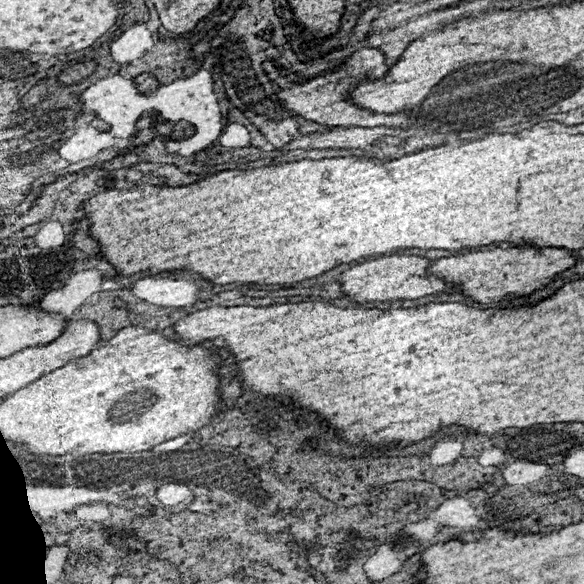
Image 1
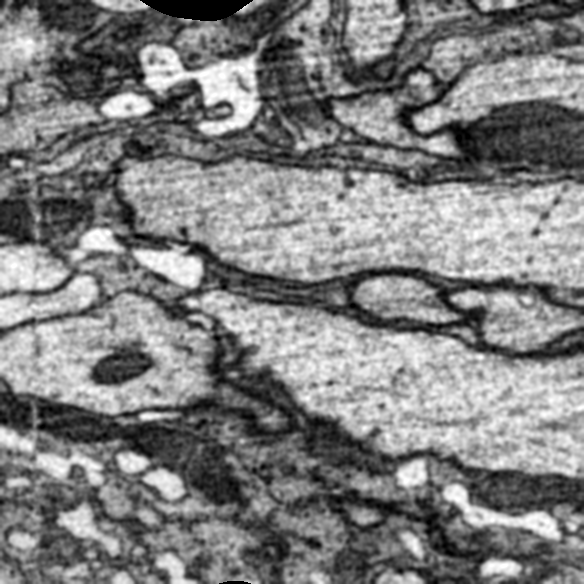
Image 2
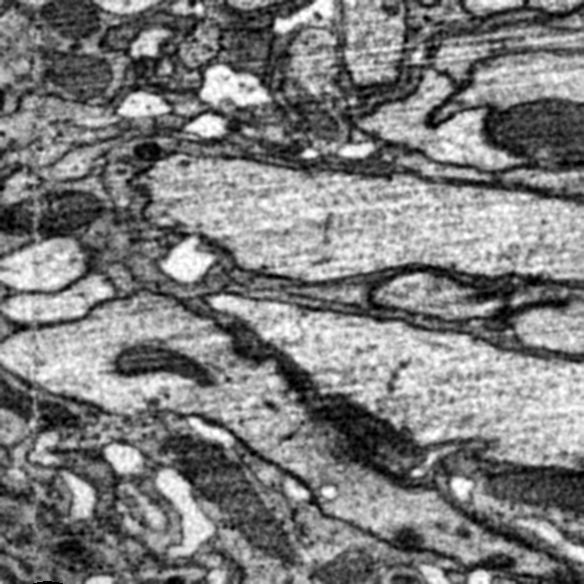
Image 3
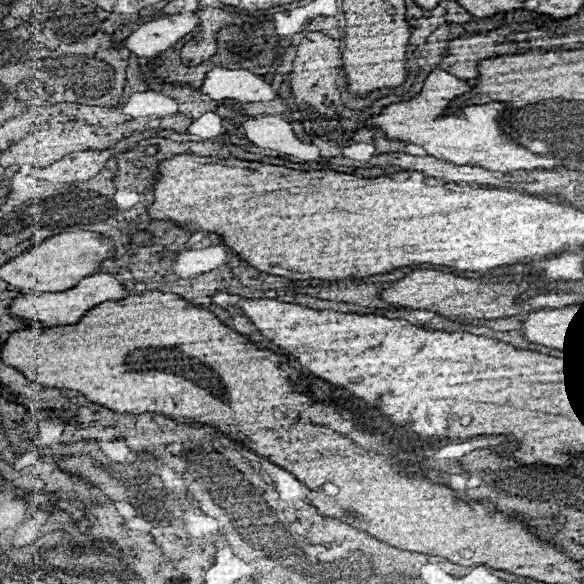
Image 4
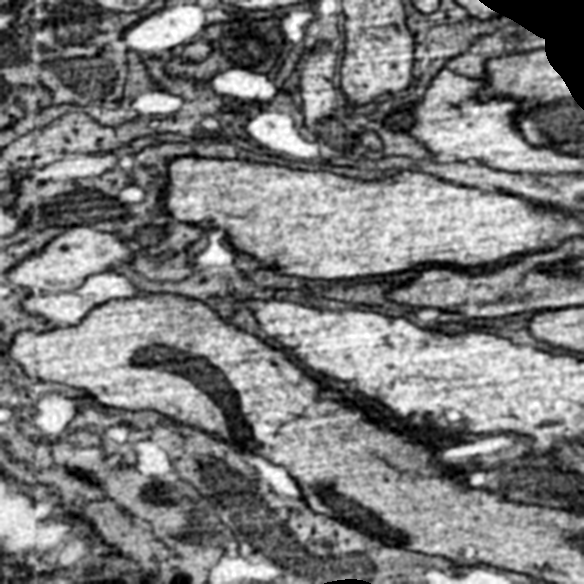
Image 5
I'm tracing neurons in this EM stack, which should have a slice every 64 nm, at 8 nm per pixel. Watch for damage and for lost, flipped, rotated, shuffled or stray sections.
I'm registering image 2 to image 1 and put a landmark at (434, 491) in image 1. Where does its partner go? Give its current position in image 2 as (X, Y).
(390, 516)

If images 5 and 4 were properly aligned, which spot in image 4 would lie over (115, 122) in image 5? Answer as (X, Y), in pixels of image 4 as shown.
(115, 122)

